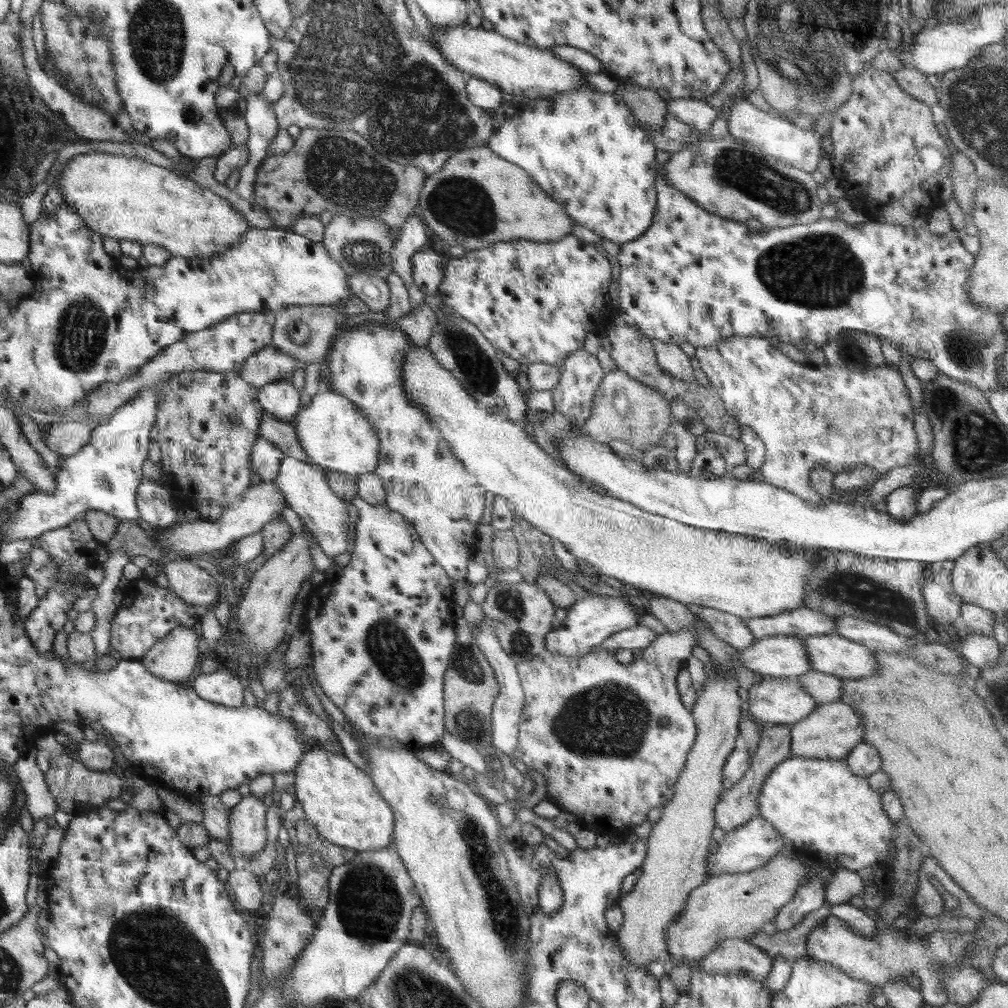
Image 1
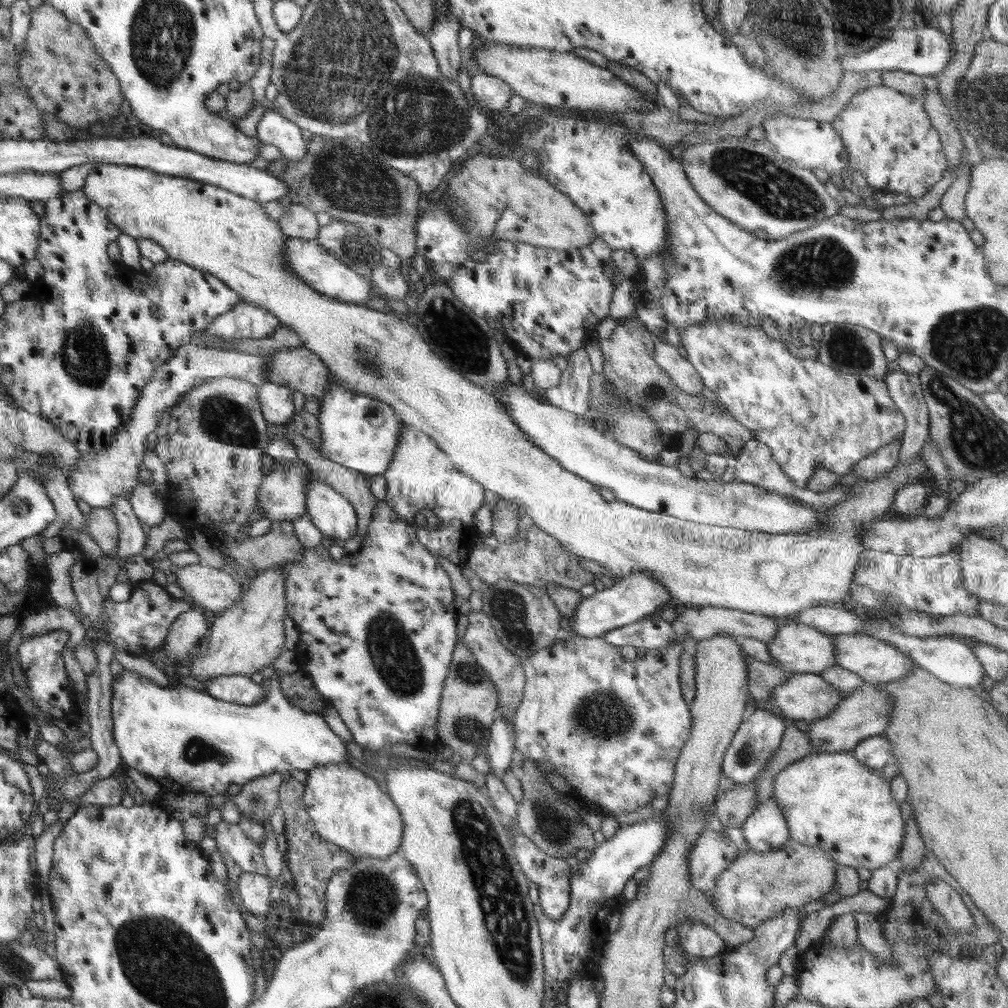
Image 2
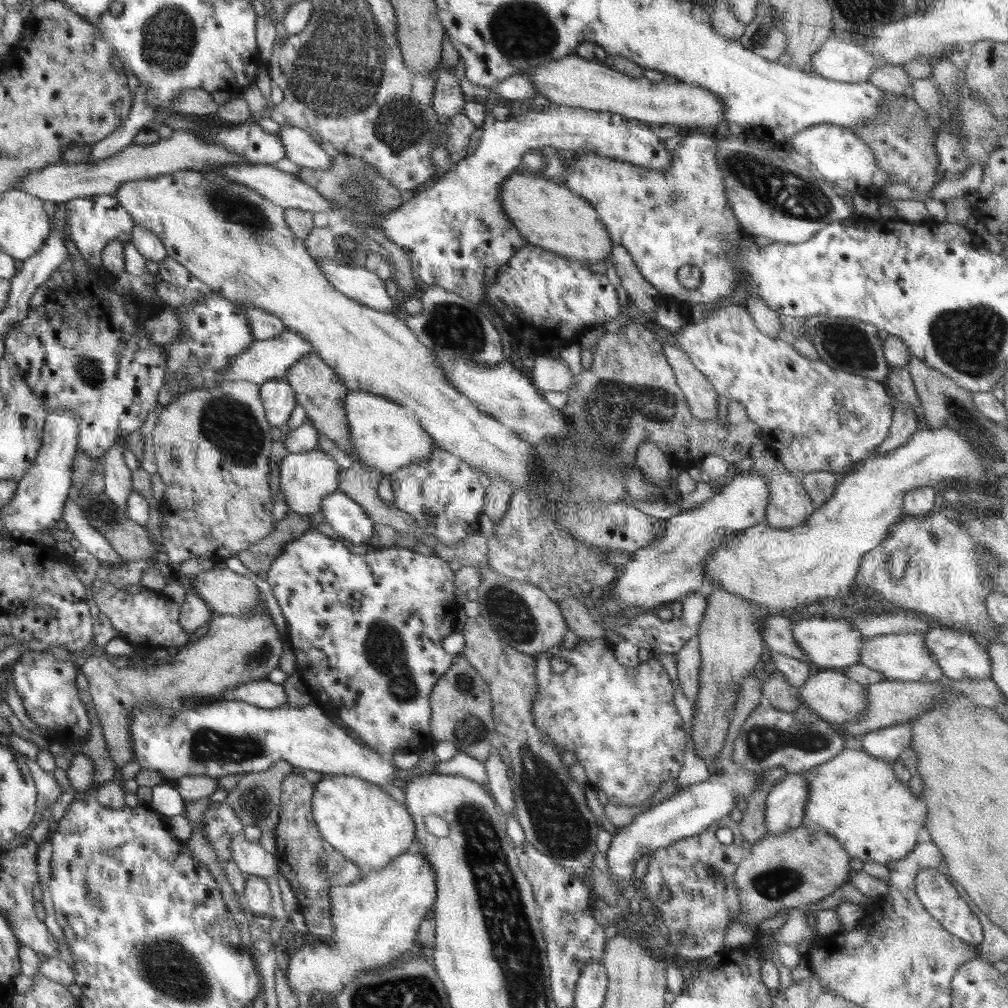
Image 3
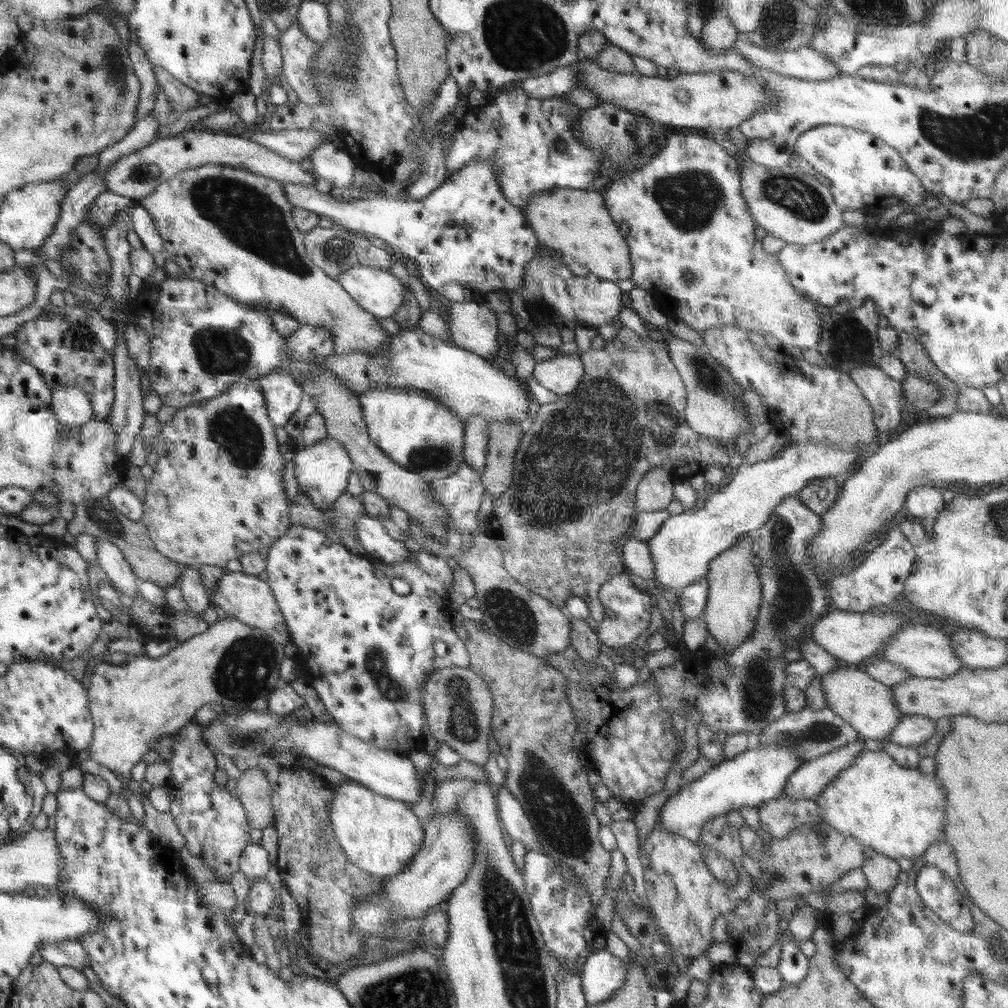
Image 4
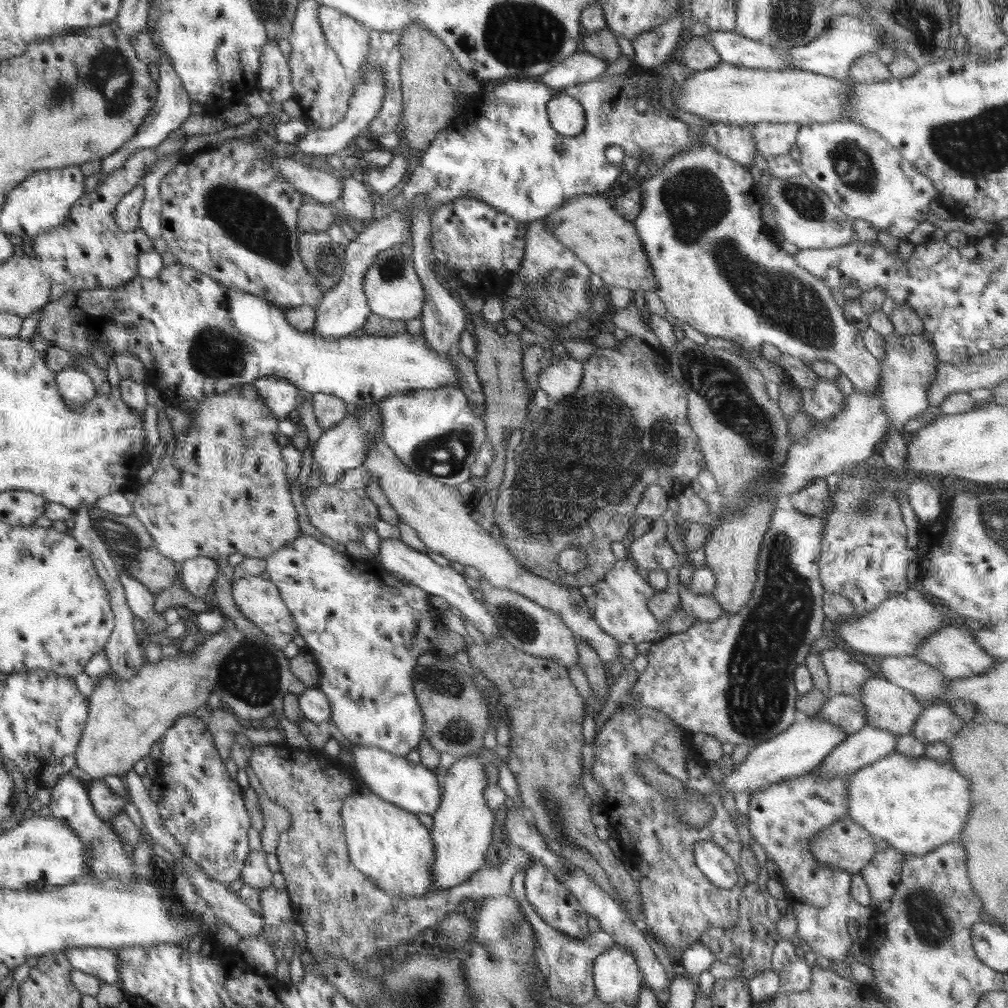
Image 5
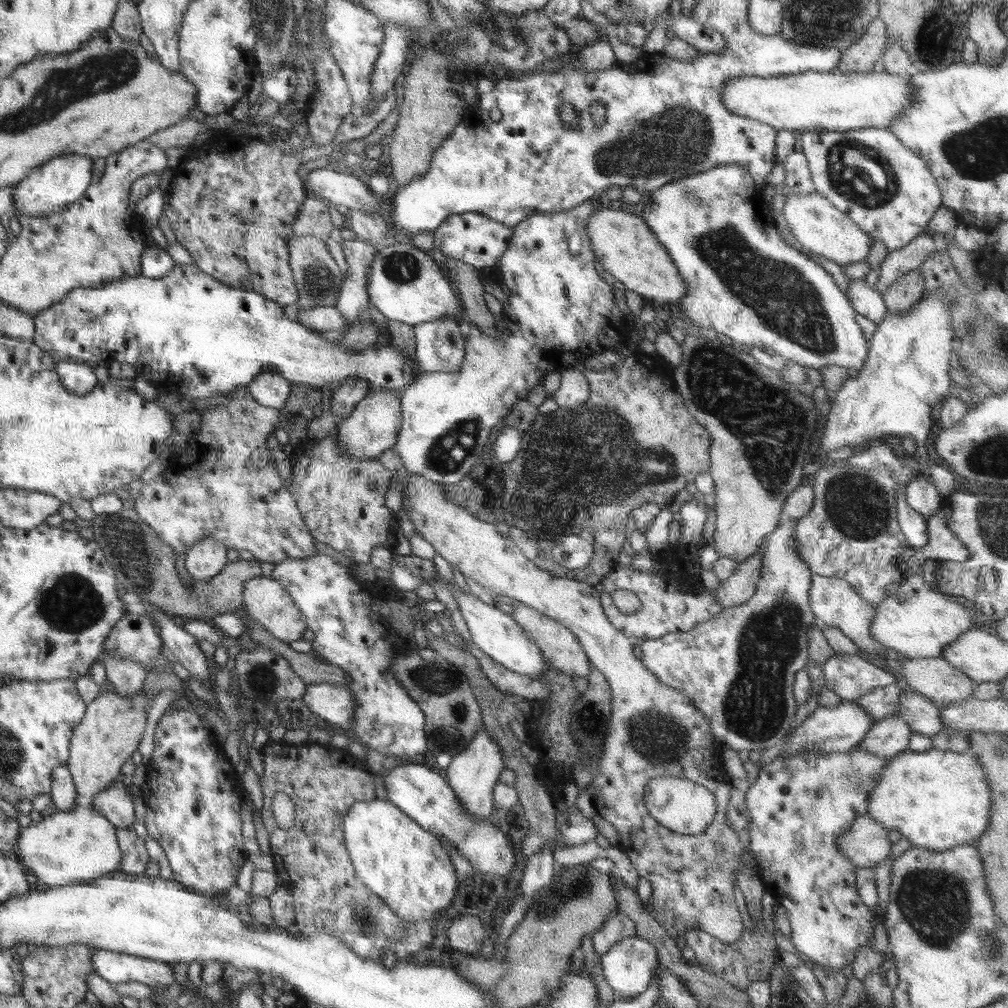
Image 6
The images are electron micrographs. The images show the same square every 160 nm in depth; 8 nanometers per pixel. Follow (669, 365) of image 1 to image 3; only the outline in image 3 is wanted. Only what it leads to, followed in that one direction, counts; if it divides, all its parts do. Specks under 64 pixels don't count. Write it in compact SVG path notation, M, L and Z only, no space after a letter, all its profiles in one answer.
M664 341L663 348L663 355L666 357L668 364L674 371L677 385L683 392L691 413L698 420L708 420L718 417L718 401L716 400L716 397L719 394L714 390L710 381L692 364L688 355L680 349L680 346L675 344L673 341Z

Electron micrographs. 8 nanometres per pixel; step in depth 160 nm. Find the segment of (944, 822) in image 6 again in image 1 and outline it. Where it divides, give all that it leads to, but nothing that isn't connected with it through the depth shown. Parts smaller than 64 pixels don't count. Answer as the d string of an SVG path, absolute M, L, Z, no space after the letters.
M790 756L775 766L763 782L758 813L776 829L787 849L799 857L815 859L833 872L843 868L858 871L867 866L876 867L880 860L887 863L890 860L895 824L884 813L881 796L870 788L867 777L854 774L844 759L834 761Z

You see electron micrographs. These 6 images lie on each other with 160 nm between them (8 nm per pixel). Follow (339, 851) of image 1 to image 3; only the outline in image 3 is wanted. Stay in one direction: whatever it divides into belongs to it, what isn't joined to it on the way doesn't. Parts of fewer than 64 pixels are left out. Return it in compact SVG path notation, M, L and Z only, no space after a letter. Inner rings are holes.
M300 771L292 772L282 781L279 822L275 829L276 851L274 855L277 860L277 870L279 874L288 880L292 892L298 901L297 908L299 913L305 918L308 932L319 934L321 936L320 940L329 941L333 933L329 890L333 886L346 886L347 884L359 881L365 871L362 870L360 866L354 864L350 859L346 859L340 851L337 851L330 843L324 840L320 831L316 830L318 827L316 827L316 821L314 821L311 809L314 789L315 784L304 779ZM320 862L324 862L327 867L320 869Z

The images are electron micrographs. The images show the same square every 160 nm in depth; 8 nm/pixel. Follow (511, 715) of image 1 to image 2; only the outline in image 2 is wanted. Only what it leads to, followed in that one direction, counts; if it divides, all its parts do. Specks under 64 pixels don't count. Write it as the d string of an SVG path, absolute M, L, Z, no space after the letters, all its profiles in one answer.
M497 717L490 727L491 738L485 754L490 771L497 777L505 778L510 773L510 764L515 750L515 728L506 718Z

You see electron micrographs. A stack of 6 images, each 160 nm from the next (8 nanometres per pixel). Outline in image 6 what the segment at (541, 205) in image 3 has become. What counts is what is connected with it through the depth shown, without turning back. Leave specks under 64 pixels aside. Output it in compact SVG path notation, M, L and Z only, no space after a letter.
M600 206L586 224L586 235L590 239L590 249L593 256L602 264L608 274L616 281L624 284L626 288L647 298L656 300L680 300L687 291L686 281L678 275L676 265L672 263L666 247L662 247L656 235L648 229L640 213L628 208L624 210L611 210Z

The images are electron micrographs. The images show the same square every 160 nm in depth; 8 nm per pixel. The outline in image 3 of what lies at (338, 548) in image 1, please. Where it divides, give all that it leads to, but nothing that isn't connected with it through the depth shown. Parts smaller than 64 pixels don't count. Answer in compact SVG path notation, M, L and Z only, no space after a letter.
M338 489L324 496L319 511L324 516L323 524L331 527L337 535L341 535L354 545L367 543L372 536L374 522L368 518L365 510L355 500Z

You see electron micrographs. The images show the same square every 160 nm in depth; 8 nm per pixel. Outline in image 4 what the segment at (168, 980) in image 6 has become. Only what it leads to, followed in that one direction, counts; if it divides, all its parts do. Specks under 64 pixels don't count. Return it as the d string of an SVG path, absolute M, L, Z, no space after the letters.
M50 941L41 944L40 954L44 961L54 964L57 968L67 965L83 970L82 968L90 966L87 952L79 941Z

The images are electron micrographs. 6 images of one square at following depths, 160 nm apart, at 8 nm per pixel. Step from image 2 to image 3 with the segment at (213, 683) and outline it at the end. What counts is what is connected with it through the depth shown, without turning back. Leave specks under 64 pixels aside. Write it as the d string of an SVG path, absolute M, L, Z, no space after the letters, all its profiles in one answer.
M269 680L246 681L246 684L224 692L225 699L232 698L258 708L280 708L286 703L286 693L280 684L274 684Z

